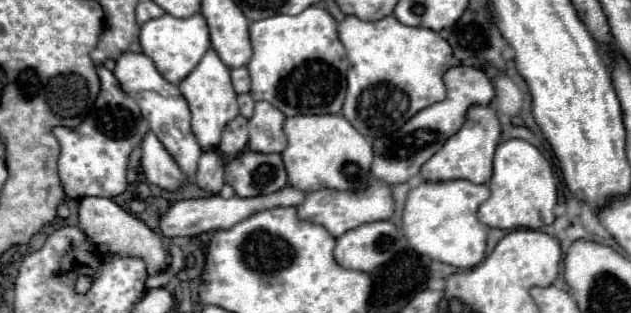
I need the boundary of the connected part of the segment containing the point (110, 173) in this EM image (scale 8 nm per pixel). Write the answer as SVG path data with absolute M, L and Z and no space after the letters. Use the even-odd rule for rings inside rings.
M98 67L98 77L102 81L102 89L94 103L94 111L74 131L64 127L54 129L54 135L60 141L58 175L66 195L72 199L116 197L124 193L128 187L128 157L136 147L140 147L142 137L148 131L148 123L144 121L140 107L128 93L124 93L114 73L106 67Z

